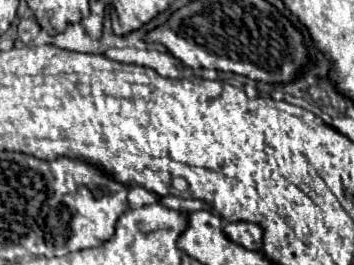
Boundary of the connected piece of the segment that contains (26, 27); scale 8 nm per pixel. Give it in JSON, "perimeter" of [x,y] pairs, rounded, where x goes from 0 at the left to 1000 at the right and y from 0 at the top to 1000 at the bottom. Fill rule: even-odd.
{"perimeter":[[[56,72],[51,117],[45,117],[56,162],[73,162],[73,170],[90,162],[107,140],[107,125],[113,125],[113,102],[107,102],[107,87],[96,72]]]}

